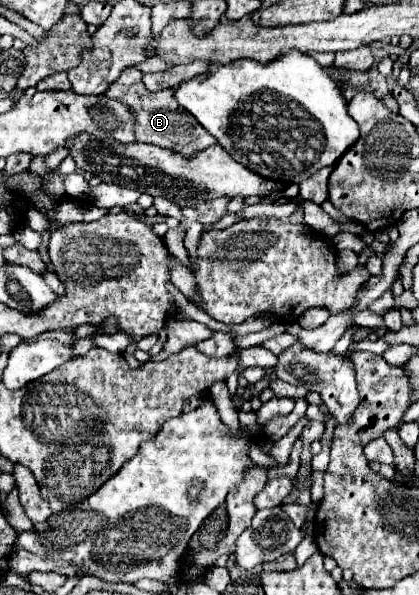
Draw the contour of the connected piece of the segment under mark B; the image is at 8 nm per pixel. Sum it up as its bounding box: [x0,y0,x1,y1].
[106,68,214,156]

